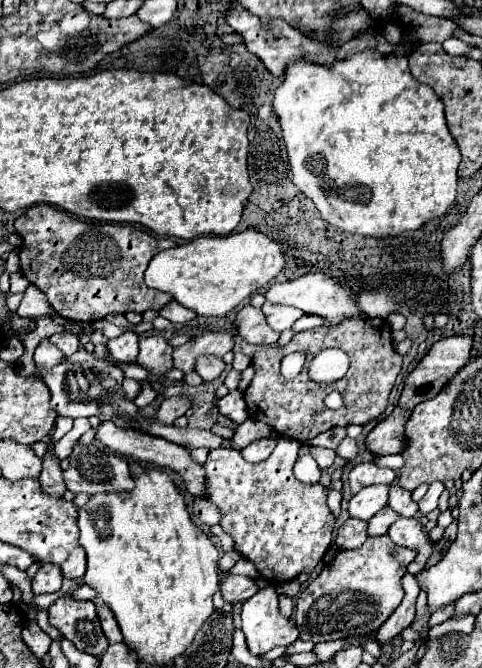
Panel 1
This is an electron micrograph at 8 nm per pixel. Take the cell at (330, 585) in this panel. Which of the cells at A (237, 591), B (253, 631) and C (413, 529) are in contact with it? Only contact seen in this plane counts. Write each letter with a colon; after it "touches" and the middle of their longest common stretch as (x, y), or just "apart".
A: apart
B: touches (296, 626)
C: touches (404, 547)

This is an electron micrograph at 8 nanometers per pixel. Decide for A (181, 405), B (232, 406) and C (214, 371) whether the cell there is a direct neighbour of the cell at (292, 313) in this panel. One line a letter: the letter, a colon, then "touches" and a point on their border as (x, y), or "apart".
A: apart
B: apart
C: apart

